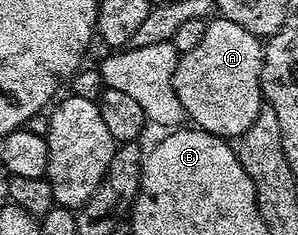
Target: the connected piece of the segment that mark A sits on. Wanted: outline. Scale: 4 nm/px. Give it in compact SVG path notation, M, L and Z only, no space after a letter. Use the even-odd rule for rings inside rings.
M218 16L207 21L204 40L200 40L192 52L179 57L178 67L173 72L173 86L187 119L197 129L206 130L218 138L237 140L249 128L252 120L256 120L264 105L262 72L264 74L264 46L259 35L240 28L240 24L232 24L232 20Z

